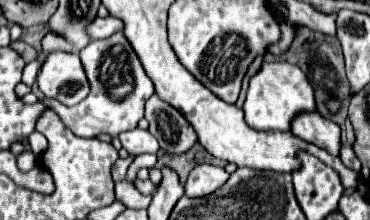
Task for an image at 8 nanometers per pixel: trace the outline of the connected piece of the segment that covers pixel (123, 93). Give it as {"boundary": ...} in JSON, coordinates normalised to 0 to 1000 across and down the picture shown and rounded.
{"boundary":[[[311,145],[305,164],[278,182],[246,182],[214,236],[214,255],[246,382],[241,436],[197,491],[181,491],[154,455],[124,441],[108,459],[149,500],[165,555],[219,627],[251,627],[262,609],[316,618],[338,591],[370,582],[370,555],[386,536],[386,482],[419,409],[414,373],[397,355],[370,245],[359,236],[349,182],[338,182],[332,145]]]}

